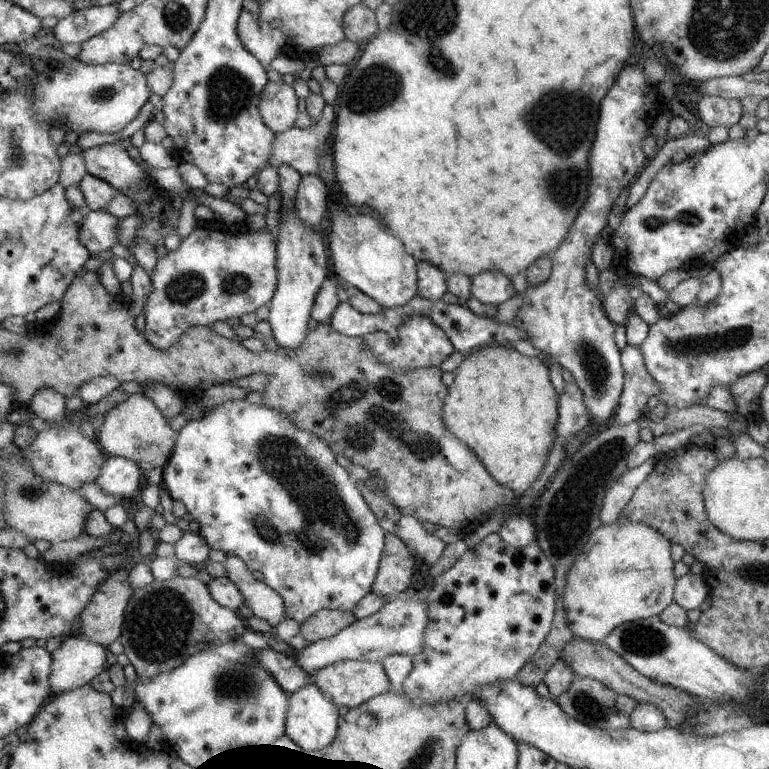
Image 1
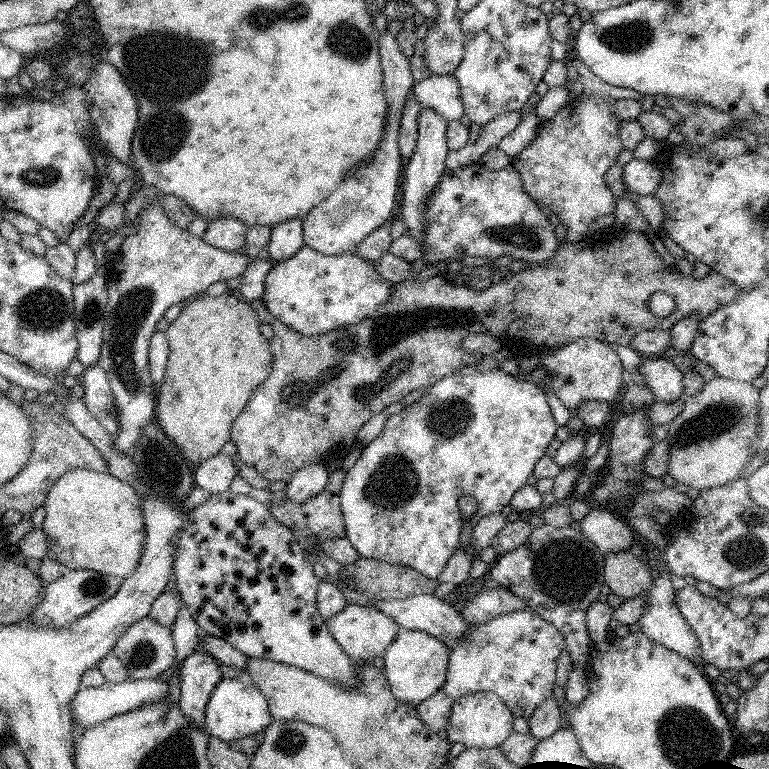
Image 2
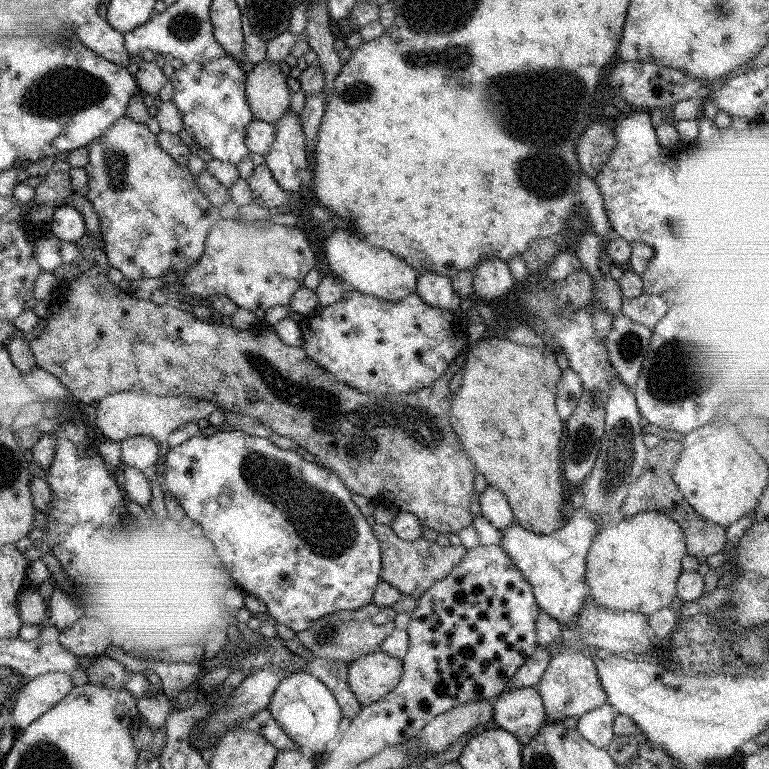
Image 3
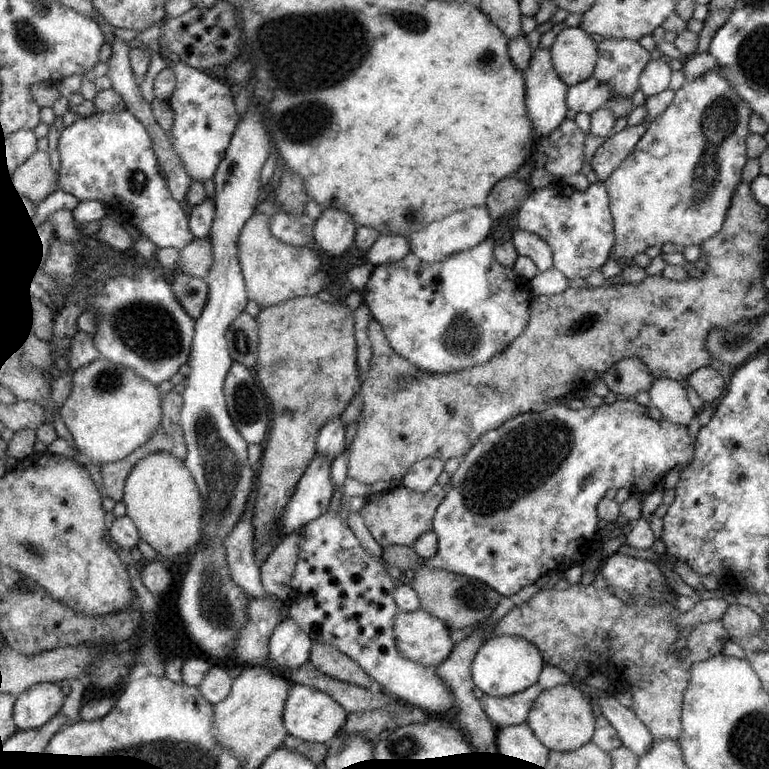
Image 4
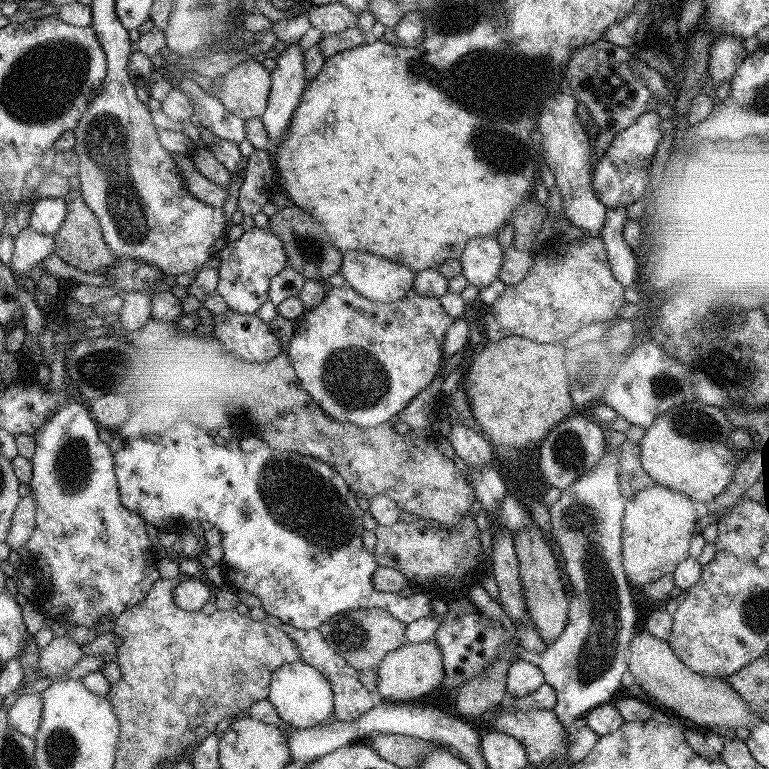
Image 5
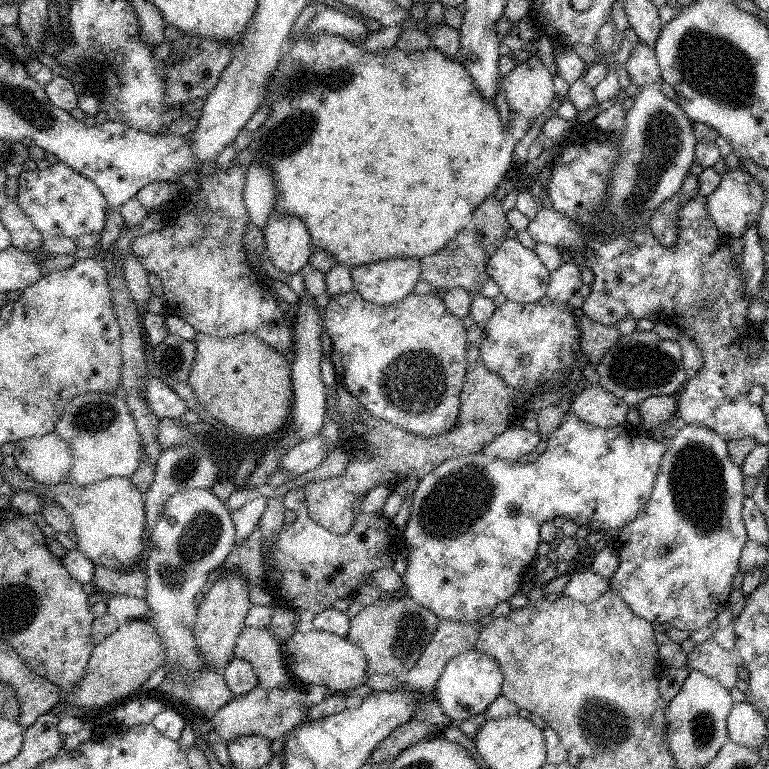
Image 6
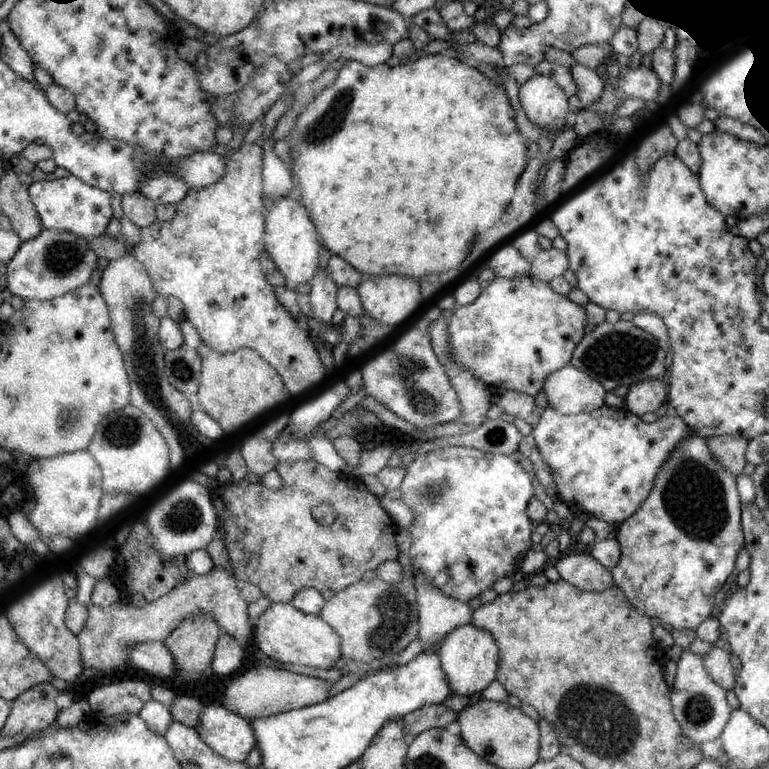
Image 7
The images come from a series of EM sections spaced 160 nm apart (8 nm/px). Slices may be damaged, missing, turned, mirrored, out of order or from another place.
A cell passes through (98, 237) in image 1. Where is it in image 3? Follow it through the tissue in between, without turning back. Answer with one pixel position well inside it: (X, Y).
(66, 223)

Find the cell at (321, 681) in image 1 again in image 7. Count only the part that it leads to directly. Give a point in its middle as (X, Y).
(288, 637)

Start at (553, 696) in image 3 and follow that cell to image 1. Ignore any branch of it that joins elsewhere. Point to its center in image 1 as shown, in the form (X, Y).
(591, 702)

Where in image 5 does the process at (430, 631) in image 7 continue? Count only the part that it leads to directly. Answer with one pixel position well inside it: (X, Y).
(351, 700)

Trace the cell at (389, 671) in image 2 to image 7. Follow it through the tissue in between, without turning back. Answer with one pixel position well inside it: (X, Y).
(469, 657)

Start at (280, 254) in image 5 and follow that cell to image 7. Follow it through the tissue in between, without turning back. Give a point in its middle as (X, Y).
(505, 262)

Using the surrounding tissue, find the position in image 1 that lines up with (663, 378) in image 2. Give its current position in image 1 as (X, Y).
(58, 431)

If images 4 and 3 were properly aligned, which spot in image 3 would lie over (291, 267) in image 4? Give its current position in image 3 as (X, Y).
(531, 311)

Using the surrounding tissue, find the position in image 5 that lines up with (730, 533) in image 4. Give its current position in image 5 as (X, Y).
(83, 561)

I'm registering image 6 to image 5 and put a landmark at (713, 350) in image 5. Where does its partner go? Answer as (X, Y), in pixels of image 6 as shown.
(55, 350)

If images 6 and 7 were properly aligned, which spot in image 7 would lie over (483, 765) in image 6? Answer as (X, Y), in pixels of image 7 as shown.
(479, 760)

